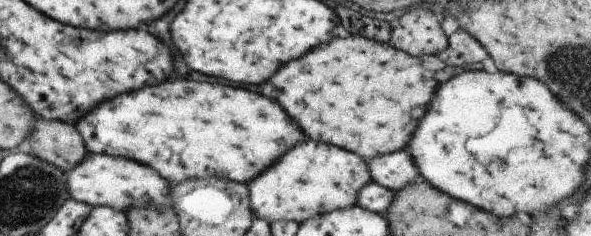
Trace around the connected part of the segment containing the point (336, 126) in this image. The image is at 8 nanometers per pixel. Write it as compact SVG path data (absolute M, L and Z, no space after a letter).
M349 36L343 40L333 38L325 48L315 52L311 50L299 60L281 66L269 82L275 88L271 98L281 104L287 116L295 120L311 140L335 144L343 150L355 152L367 162L375 156L405 148L419 116L423 116L423 108L431 102L431 92L437 88L433 72L425 70L419 58L413 58L413 55L409 56L389 44L379 44L361 36Z

